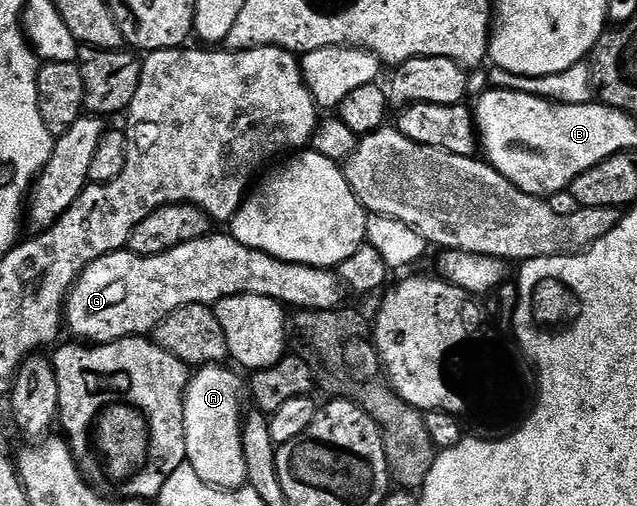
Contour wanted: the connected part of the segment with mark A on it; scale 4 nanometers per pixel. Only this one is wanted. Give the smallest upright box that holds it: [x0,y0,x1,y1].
[184,365,247,490]

